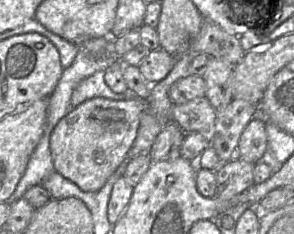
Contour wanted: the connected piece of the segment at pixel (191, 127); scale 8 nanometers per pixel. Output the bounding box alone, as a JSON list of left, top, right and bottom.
[172,97,216,134]

